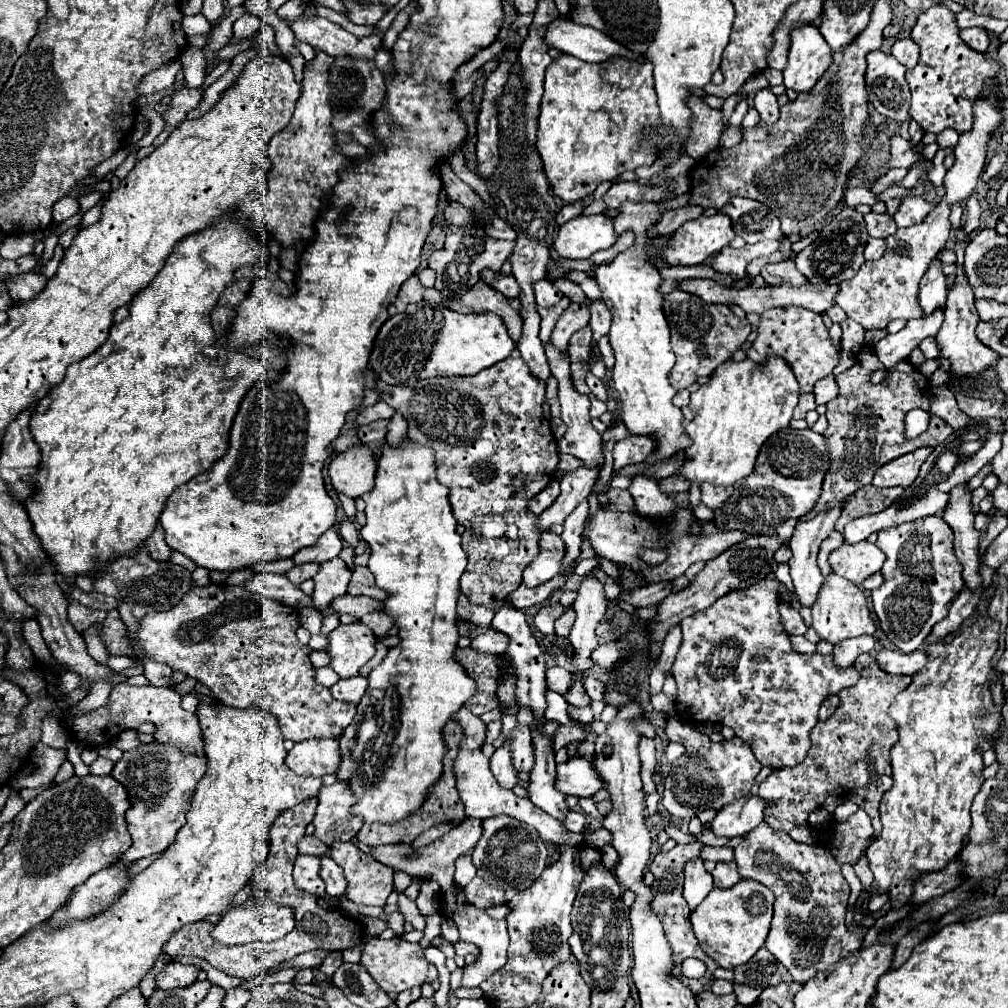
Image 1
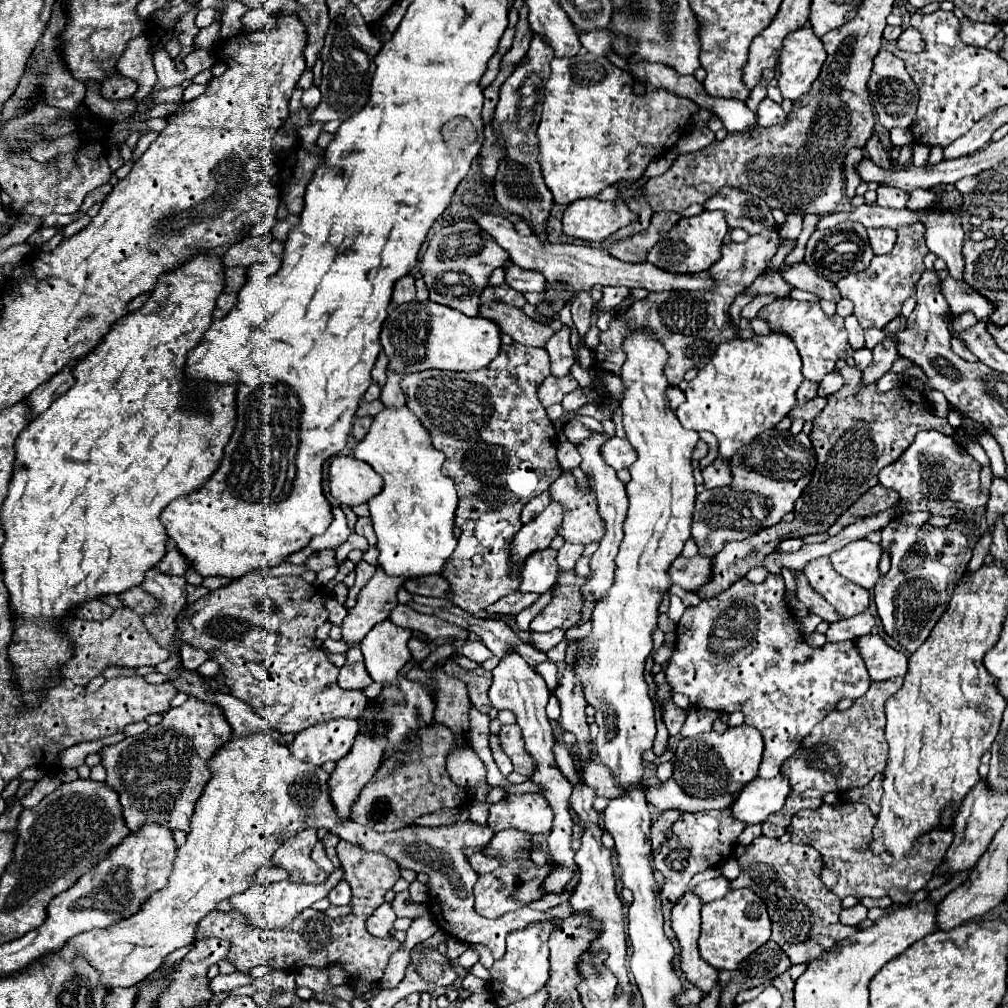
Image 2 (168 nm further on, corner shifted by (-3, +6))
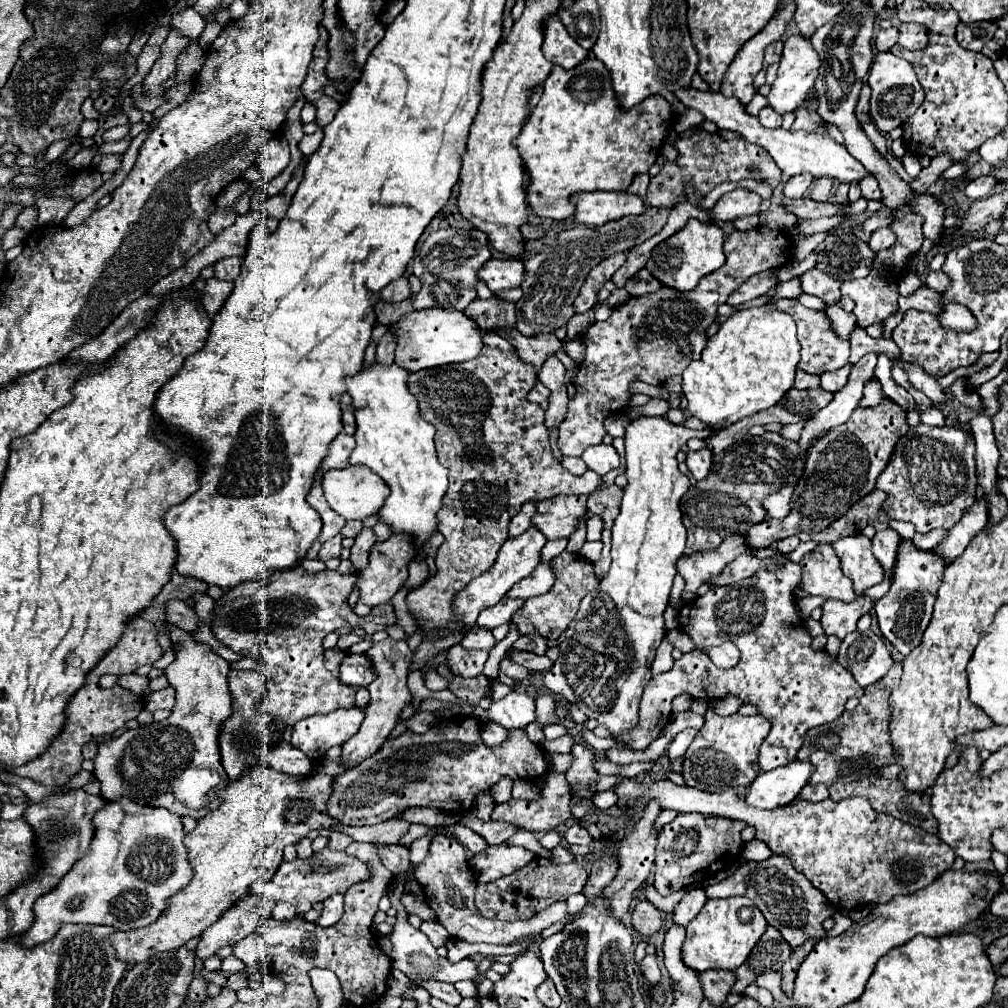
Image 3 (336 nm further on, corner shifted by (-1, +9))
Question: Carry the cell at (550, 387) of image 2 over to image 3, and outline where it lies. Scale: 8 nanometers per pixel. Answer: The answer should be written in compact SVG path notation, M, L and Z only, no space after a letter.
M535 382L535 386L533 386L533 390L527 394L527 400L531 400L531 402L535 402L535 404L541 404L541 402L545 402L549 398L549 390L541 384L541 382Z

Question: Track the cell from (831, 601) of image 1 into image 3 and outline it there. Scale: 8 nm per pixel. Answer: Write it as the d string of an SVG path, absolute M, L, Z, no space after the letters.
M815 546L799 564L803 568L803 592L843 602L853 602L857 598L851 580L841 572L841 562L833 546Z

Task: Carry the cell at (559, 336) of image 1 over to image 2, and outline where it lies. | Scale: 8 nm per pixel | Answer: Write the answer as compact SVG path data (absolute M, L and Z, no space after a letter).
M563 325L557 333L553 333L553 337L545 345L545 349L551 357L553 375L567 375L575 363L575 353L569 343L569 335L571 335L571 329L567 325Z

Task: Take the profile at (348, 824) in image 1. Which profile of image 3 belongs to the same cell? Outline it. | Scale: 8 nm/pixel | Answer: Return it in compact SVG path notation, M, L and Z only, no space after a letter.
M391 638L373 644L373 648L367 652L371 656L373 668L377 672L375 682L369 686L371 692L371 702L365 708L365 720L361 722L361 728L357 730L355 736L351 736L345 744L343 744L343 754L341 754L341 762L345 768L353 768L357 764L361 764L363 760L367 760L371 754L375 754L375 750L379 750L383 746L383 742L387 740L387 736L391 734L391 730L395 728L401 710L409 704L411 694L407 688L407 674L409 674L409 666L411 666L411 658L413 652L409 650L407 642L395 642Z

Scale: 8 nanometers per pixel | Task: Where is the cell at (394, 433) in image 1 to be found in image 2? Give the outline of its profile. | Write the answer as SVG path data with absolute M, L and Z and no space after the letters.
M387 371L387 383L385 387L381 389L381 401L389 407L389 409L399 409L399 407L405 407L405 395L401 393L399 389L399 381L401 381L401 375L397 377L393 371Z

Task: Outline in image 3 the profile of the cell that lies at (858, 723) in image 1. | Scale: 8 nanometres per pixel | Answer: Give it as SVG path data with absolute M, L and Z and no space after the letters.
M899 662L883 680L865 688L865 694L859 698L855 710L843 712L835 722L827 722L807 732L805 744L799 750L797 760L807 760L815 766L811 784L819 782L823 782L825 786L831 786L835 782L847 784L869 776L879 766L895 762L895 750L891 750L891 738L889 738L889 722L891 722L889 696L897 684L899 684Z

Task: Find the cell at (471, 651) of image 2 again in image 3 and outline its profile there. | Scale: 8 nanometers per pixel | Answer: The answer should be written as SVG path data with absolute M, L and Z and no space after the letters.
M455 644L447 652L447 666L455 676L475 678L483 672L487 656L487 650L465 650L461 644Z

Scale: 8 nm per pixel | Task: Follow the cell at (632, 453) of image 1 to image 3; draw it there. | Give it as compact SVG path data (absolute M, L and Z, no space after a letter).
M599 444L599 446L587 448L581 454L581 460L587 464L589 470L593 470L593 472L597 472L601 476L619 466L617 450L613 446L607 446L607 444Z

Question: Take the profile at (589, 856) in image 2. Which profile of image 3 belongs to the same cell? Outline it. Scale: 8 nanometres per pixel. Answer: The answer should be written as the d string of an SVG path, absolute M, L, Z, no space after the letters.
M577 740L575 746L573 746L573 750L571 750L571 754L573 754L573 766L565 772L565 776L567 776L569 784L571 784L573 796L577 796L577 794L593 796L593 792L587 790L587 784L591 780L599 778L599 774L593 768L593 762L595 762L593 750L585 742Z

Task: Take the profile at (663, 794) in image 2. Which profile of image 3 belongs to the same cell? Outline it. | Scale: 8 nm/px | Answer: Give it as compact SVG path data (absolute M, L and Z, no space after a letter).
M623 778L615 792L619 798L655 798L663 808L677 812L701 812L743 820L755 828L755 838L765 842L773 854L787 854L795 870L801 870L837 910L853 910L855 904L881 904L897 894L913 894L951 868L951 848L939 836L927 832L919 836L909 824L875 812L867 798L847 798L843 802L823 800L817 804L797 798L793 804L775 810L755 810L745 804L747 788L743 786L709 794L691 786L677 786L671 780L643 784L633 778Z

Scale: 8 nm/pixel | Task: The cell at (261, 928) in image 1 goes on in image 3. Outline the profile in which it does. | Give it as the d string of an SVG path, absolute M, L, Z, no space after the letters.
M323 848L313 854L313 860L303 862L301 858L295 858L295 860L283 862L271 882L265 882L265 884L255 882L251 886L251 892L261 894L265 898L289 902L299 910L299 914L303 914L311 908L313 902L323 902L331 894L345 894L349 886L353 886L355 882L363 882L367 878L371 878L371 870L365 862L359 862L347 852L337 852L337 850L331 852L329 848Z

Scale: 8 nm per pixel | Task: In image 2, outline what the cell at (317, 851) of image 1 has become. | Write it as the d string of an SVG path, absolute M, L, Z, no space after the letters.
M327 833L327 835L321 839L321 843L325 845L327 857L333 861L335 867L339 867L339 859L337 859L337 853L335 853L335 847L337 847L337 843L339 843L339 837L337 837L335 833Z

